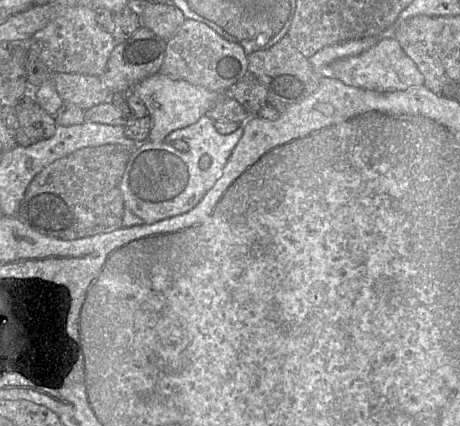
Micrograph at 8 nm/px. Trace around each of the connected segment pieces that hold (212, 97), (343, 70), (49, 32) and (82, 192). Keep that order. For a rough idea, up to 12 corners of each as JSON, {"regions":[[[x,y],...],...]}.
{"regions":[[[160,72],[137,83],[151,142],[196,123],[225,93]],[[394,38],[327,72],[347,85],[405,90],[424,76]],[[78,5],[26,47],[52,74],[100,76],[116,44]],[[86,147],[35,176],[16,216],[72,241],[122,228],[132,150]]]}

